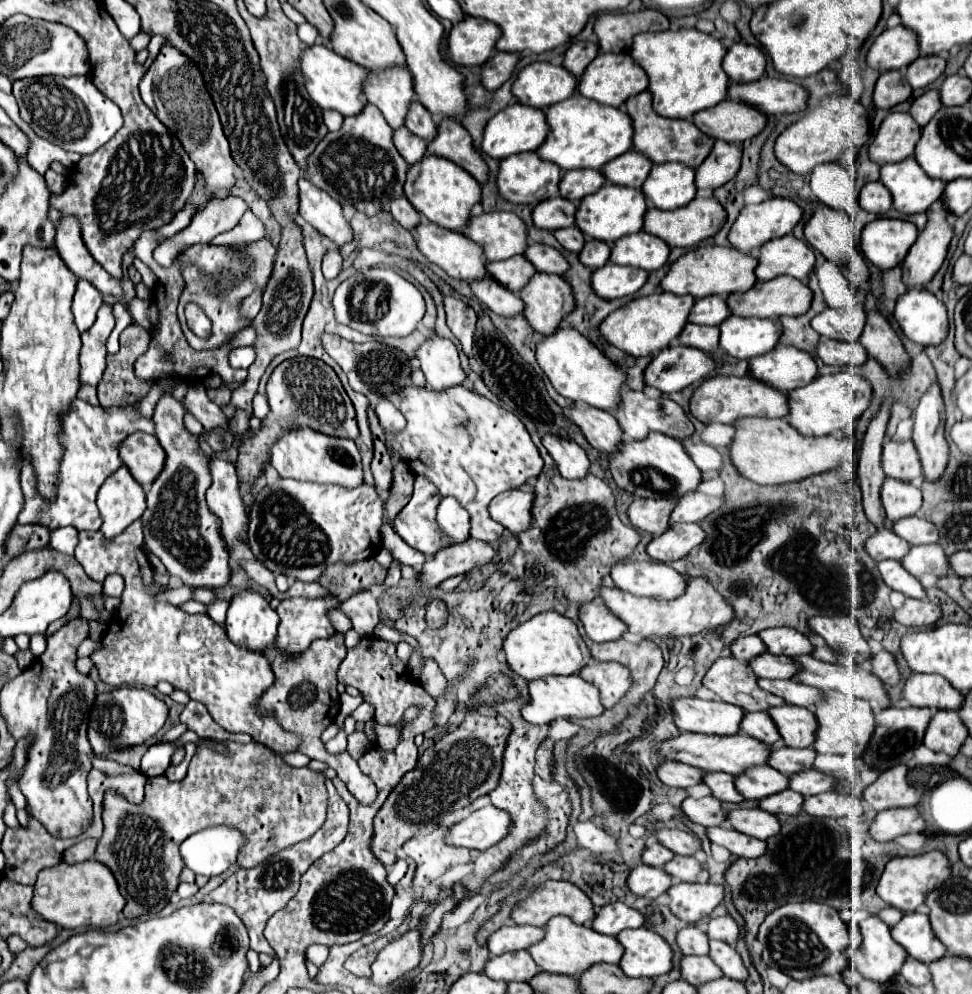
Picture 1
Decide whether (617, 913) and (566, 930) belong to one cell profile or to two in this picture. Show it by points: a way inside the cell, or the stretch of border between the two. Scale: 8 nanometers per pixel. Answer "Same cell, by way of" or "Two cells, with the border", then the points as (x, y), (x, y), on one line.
Two cells, with the border (589, 924), (590, 927), (599, 934), (606, 934), (607, 936), (616, 937)

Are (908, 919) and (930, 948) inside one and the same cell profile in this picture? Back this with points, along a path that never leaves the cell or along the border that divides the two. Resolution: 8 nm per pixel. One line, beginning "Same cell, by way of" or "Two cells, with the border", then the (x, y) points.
Same cell, by way of (917, 935)

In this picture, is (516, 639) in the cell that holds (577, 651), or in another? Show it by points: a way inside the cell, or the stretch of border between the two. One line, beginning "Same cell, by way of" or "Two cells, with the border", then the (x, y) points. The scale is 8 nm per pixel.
Same cell, by way of (547, 643)

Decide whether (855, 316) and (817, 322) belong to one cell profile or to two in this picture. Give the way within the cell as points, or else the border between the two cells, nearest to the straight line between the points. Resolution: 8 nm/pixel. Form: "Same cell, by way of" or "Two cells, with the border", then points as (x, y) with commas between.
Same cell, by way of (831, 316), (823, 318)

